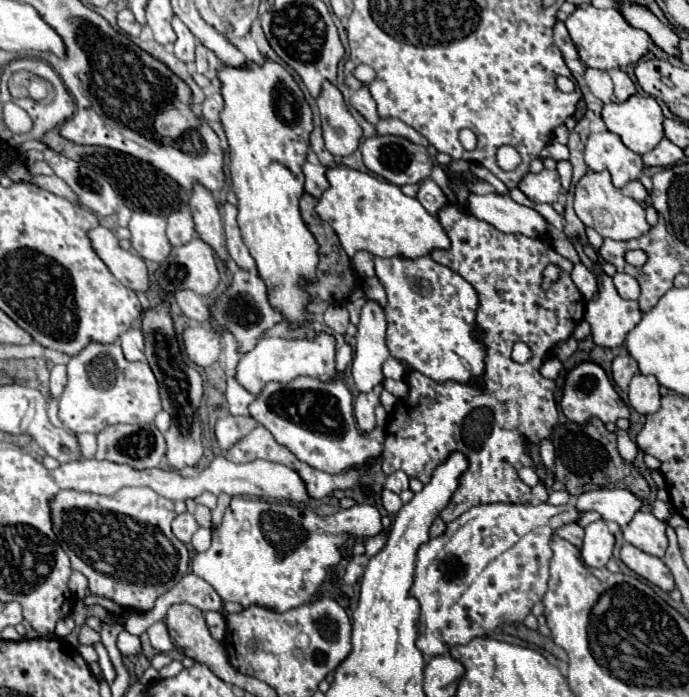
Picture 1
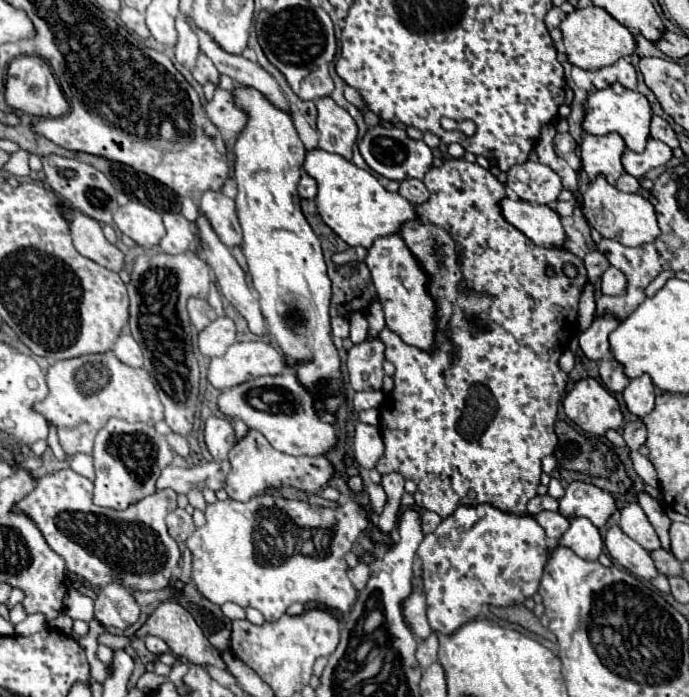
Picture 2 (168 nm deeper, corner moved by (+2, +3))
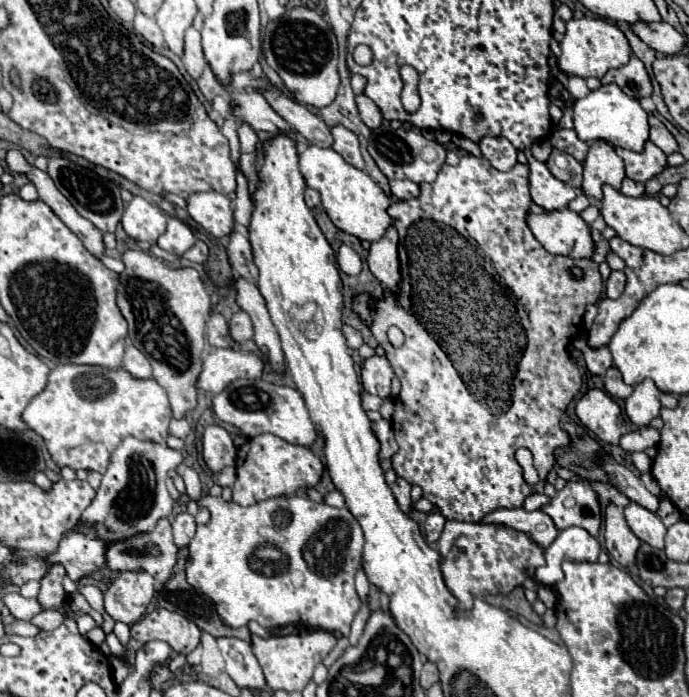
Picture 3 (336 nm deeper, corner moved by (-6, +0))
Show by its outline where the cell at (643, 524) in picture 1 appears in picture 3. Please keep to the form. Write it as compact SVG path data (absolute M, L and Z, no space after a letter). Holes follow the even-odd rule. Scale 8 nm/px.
M632 502L630 506L626 506L624 516L626 516L626 522L628 522L630 530L632 530L642 542L646 542L646 544L650 544L650 546L654 546L654 548L660 548L660 550L664 548L666 526L662 524L662 520L660 520L654 512L650 512L650 510L642 508L640 504Z

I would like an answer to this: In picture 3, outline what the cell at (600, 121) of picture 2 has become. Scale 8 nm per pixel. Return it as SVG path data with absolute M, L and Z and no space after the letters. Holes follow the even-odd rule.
M618 84L600 86L598 90L590 92L586 98L576 100L572 108L574 116L574 130L580 140L606 140L612 146L628 148L634 152L642 152L644 144L648 142L648 112L640 106L640 100L626 96Z

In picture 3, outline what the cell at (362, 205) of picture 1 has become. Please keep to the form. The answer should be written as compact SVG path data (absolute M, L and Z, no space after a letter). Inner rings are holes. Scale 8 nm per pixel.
M310 146L300 154L300 172L306 184L320 192L322 206L336 228L368 242L380 240L386 234L386 228L392 224L386 208L392 202L378 186L378 182L374 182L364 170L358 170L352 164L344 162L344 158L332 148Z

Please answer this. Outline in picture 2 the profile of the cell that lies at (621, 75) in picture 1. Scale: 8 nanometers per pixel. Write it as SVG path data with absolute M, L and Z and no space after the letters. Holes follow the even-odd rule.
M620 59L614 65L602 67L600 71L596 71L592 75L592 83L596 89L604 89L604 83L614 83L614 81L618 81L624 87L634 91L636 89L636 71L634 71L632 63L628 63L626 59Z

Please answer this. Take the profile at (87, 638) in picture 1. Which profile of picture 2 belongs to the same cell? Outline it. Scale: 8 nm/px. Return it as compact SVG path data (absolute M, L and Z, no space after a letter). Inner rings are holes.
M166 601L166 603L160 603L156 609L154 609L154 613L146 619L146 623L134 633L134 635L130 635L130 637L126 637L126 635L110 635L110 633L102 633L100 635L100 639L98 639L98 643L102 643L102 645L108 645L110 649L124 649L128 643L132 643L134 639L138 639L138 637L146 637L146 635L156 635L156 637L160 637L168 647L170 647L170 651L176 655L176 657L184 657L188 663L194 663L194 665L216 665L216 667L220 667L220 669L226 669L226 665L222 665L222 657L218 657L218 649L214 649L212 645L210 645L210 641L206 641L206 637L204 637L204 633L198 629L198 625L196 625L196 621L194 621L194 617L190 617L190 613L186 613L186 609L182 609L180 605L174 605L174 601Z

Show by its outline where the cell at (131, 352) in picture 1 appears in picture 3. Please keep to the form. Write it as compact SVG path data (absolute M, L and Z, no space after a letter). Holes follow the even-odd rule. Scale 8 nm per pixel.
M128 346L124 352L124 360L122 360L124 370L128 370L132 376L136 378L150 378L152 376L152 366L146 360L146 356L142 352L138 352L138 348Z

